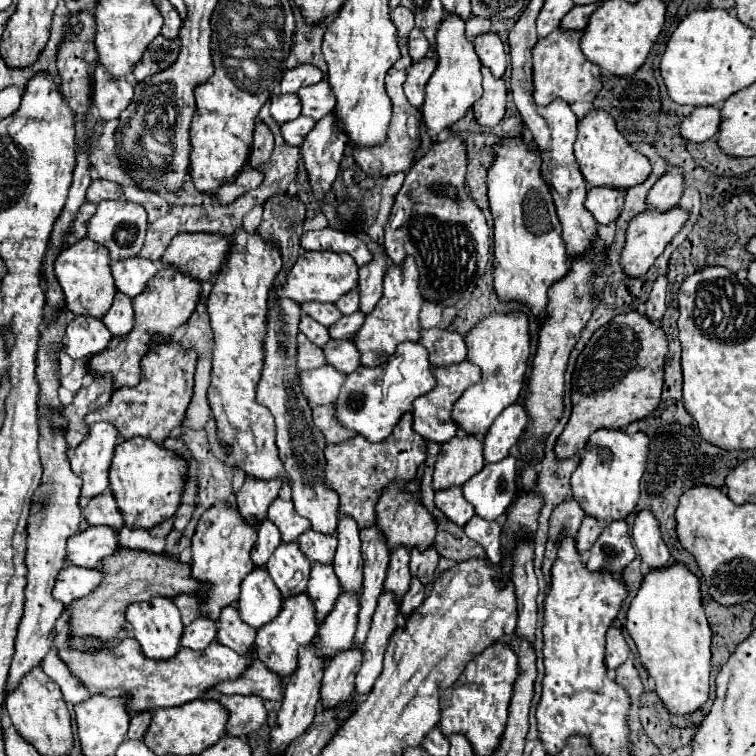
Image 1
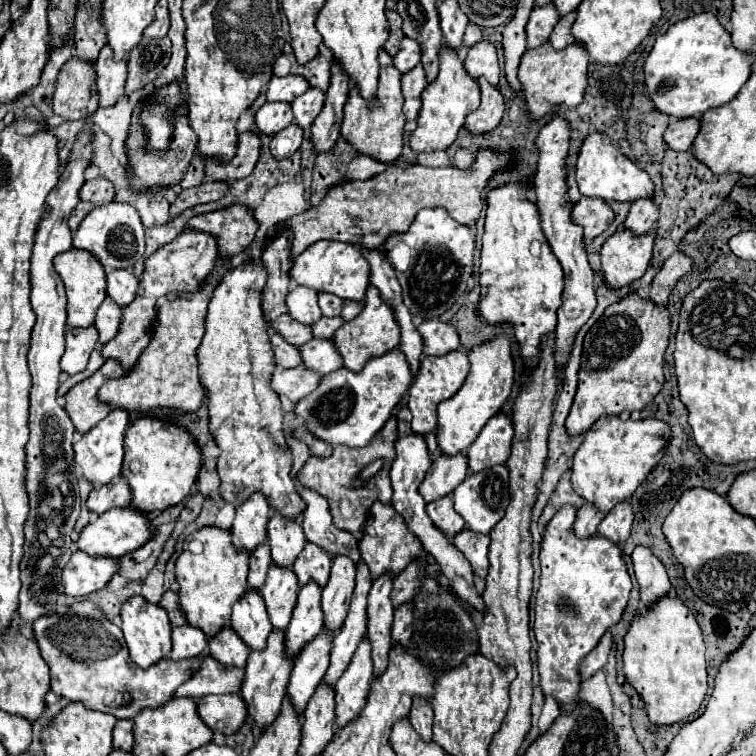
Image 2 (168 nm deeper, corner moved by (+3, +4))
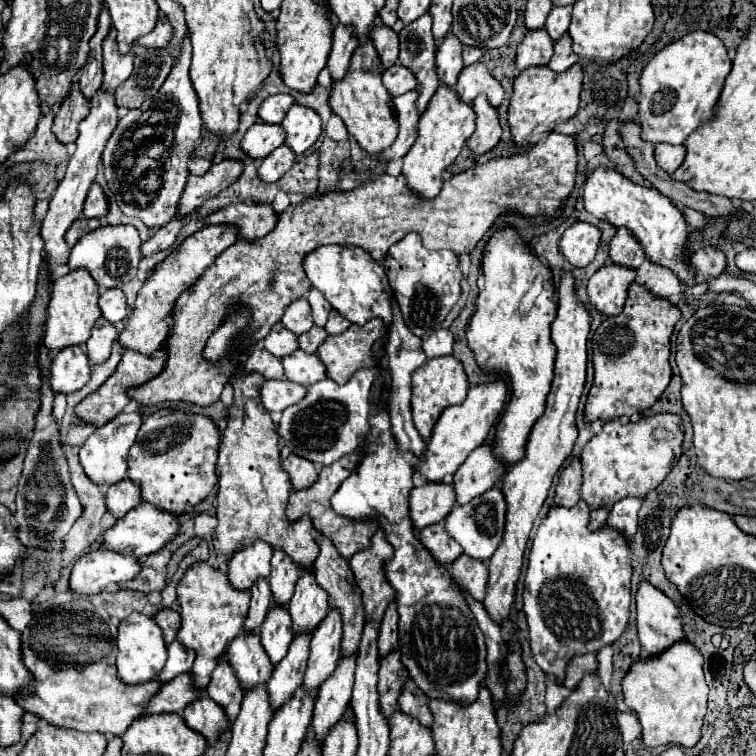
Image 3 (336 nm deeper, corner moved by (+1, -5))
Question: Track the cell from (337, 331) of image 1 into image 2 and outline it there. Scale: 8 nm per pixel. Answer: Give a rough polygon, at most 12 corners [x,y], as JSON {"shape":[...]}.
{"shape":[[321,317],[313,323],[313,335],[331,339],[343,317]]}

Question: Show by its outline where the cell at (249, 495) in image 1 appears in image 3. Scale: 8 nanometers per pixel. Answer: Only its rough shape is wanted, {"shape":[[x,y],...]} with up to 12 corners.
{"shape":[[253,542],[229,562],[235,590],[269,576],[271,546]]}

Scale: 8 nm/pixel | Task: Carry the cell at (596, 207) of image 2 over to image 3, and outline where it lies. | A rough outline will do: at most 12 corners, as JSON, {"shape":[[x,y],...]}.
{"shape":[[575,222],[559,248],[573,268],[595,258],[601,230]]}

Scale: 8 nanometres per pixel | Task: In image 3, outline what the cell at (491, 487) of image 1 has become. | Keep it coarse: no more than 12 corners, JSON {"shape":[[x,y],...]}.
{"shape":[[501,488],[445,518],[463,554],[485,562],[501,542]]}

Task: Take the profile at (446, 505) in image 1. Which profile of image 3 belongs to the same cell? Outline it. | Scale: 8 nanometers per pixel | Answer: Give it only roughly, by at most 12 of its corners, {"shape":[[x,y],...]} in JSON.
{"shape":[[443,524],[419,532],[421,544],[443,566],[453,564],[461,550],[447,538]]}

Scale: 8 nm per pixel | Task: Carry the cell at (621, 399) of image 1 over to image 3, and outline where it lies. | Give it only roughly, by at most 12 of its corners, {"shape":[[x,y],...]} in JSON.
{"shape":[[633,282],[593,334],[589,422],[651,408],[681,310]]}

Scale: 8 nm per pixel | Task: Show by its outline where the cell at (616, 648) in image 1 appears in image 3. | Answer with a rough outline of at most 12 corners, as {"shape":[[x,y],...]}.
{"shape":[[595,654],[571,658],[563,686],[573,690],[585,672],[595,672]]}

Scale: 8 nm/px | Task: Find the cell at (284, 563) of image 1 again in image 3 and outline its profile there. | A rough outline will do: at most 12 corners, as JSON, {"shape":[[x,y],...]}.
{"shape":[[271,606],[261,626],[261,644],[279,664],[293,640],[285,606]]}

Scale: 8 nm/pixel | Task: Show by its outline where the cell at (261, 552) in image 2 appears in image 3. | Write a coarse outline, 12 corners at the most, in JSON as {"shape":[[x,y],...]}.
{"shape":[[259,580],[251,588],[243,630],[257,632],[269,608],[271,590],[267,580]]}

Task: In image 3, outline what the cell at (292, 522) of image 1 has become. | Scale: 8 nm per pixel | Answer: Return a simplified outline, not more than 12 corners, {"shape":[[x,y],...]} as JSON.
{"shape":[[275,550],[269,586],[275,604],[289,604],[297,566]]}

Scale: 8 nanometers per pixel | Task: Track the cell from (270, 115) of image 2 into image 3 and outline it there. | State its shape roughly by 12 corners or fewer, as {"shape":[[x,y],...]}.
{"shape":[[257,122],[239,146],[249,158],[261,160],[283,144],[279,124]]}

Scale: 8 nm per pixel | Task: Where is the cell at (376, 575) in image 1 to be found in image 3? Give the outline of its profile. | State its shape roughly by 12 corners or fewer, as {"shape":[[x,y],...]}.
{"shape":[[341,658],[319,688],[311,732],[323,742],[343,718],[355,660]]}

